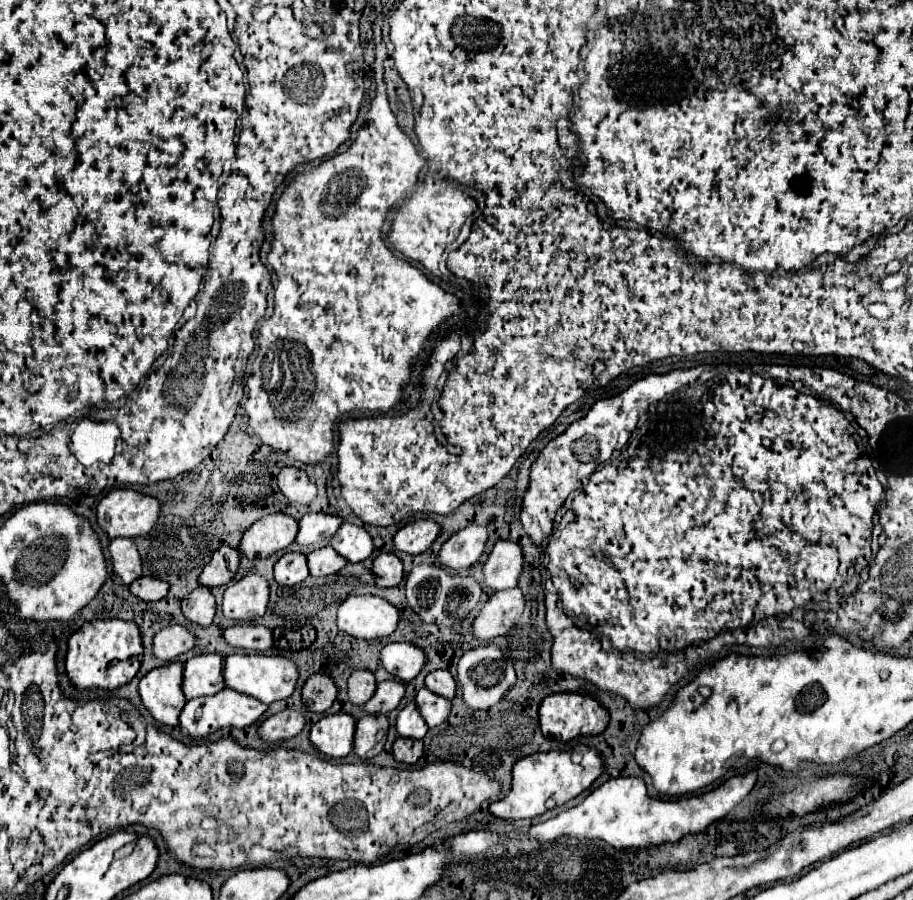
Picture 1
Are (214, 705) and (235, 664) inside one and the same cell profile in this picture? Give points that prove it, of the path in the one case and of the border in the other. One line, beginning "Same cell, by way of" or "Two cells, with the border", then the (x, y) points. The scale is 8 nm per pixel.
Two cells, with the border (226, 688), (251, 695), (254, 699), (258, 699), (259, 702), (269, 704)

